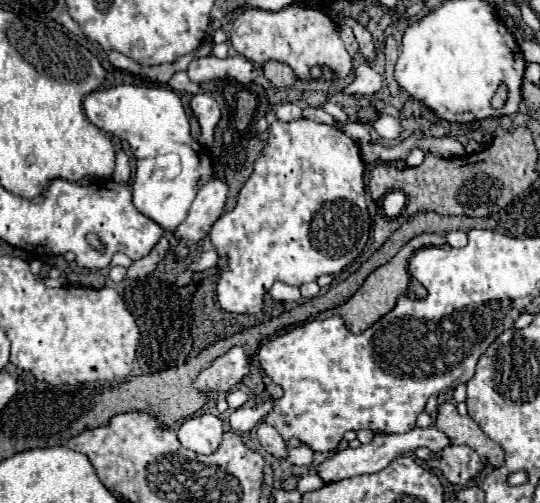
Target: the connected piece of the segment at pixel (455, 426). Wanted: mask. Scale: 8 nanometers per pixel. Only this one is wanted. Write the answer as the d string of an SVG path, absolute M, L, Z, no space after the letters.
M452 402L440 404L436 410L434 426L442 430L452 444L470 446L492 466L498 468L504 464L504 450L494 440L490 440L470 416L460 416L456 410L456 404Z

